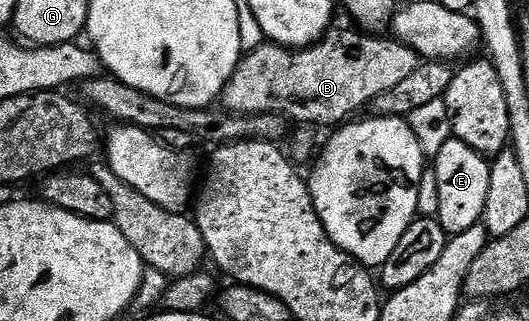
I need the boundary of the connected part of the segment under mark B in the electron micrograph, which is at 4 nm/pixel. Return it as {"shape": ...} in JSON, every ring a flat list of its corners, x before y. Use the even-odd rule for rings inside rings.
{"shape":[[356,29,335,30,304,48,277,46,277,54,264,54,261,50,253,50,249,54,248,51,221,93,220,105,231,114,283,114,294,123,301,122,297,124,318,122,321,126,336,127,352,119,356,110,364,111,375,97,393,90,421,63,418,53,395,38,372,36]]}

